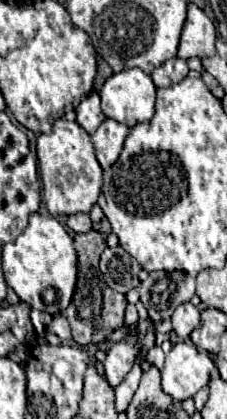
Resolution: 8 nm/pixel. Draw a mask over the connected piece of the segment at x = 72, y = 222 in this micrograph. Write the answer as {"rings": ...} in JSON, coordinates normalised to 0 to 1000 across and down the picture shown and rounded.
{"rings":[[[374,508],[304,513],[304,523],[295,523],[295,542],[322,547],[330,556],[374,556],[374,551],[401,547],[401,523],[392,523],[392,513],[374,513]]]}

